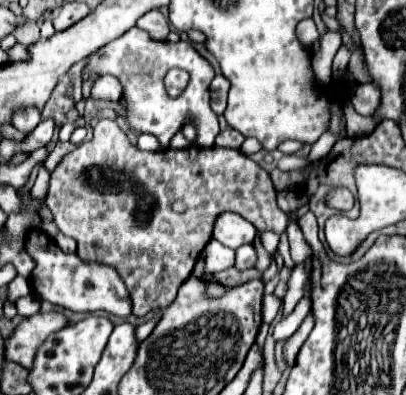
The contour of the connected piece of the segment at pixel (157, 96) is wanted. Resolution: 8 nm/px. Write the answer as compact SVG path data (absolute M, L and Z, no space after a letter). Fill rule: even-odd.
M135 26L129 32L125 32L121 38L109 42L101 50L97 50L97 54L93 54L89 58L83 78L87 78L91 72L97 72L101 76L113 74L121 80L123 96L129 106L129 110L127 110L129 124L139 132L153 134L159 140L161 150L169 148L173 134L179 128L183 128L185 124L189 124L189 120L187 120L189 116L193 116L191 124L197 126L195 144L201 148L211 148L215 144L215 138L219 134L219 122L217 122L217 114L209 106L209 84L211 84L215 72L213 72L211 64L195 52L191 42L177 42L177 44L159 42L159 40L149 38L147 32L143 32ZM171 68L183 68L191 74L191 80L179 98L169 98L169 94L165 94L163 78L165 78L167 70L171 70Z

